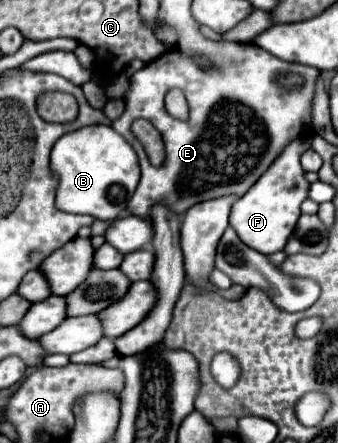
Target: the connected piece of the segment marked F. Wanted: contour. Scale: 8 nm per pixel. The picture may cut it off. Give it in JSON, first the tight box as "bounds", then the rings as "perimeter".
{"bounds":[230,137,310,255],"perimeter":[[[300,137],[292,141],[282,151],[282,155],[270,165],[270,169],[252,185],[252,189],[248,189],[248,193],[236,199],[232,205],[230,225],[248,247],[264,255],[284,249],[300,217],[300,203],[308,197],[310,183],[304,179],[304,171],[300,167],[300,155],[306,149],[310,149],[310,139]]]}

